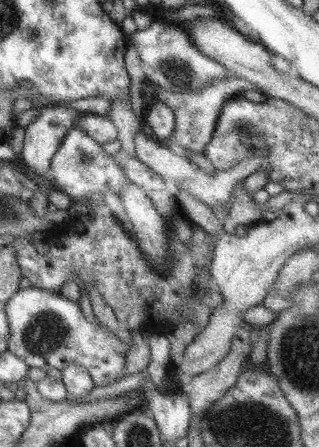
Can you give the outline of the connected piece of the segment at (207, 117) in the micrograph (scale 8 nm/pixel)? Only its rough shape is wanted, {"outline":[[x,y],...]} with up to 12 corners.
{"outline":[[239,78],[214,79],[197,93],[157,93],[173,111],[163,144],[202,152],[222,103],[244,91]]}

